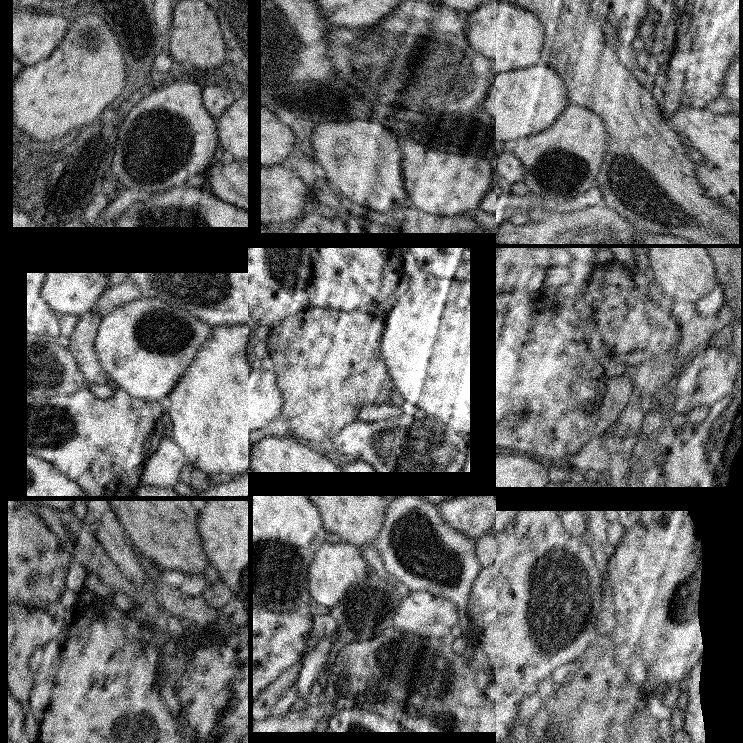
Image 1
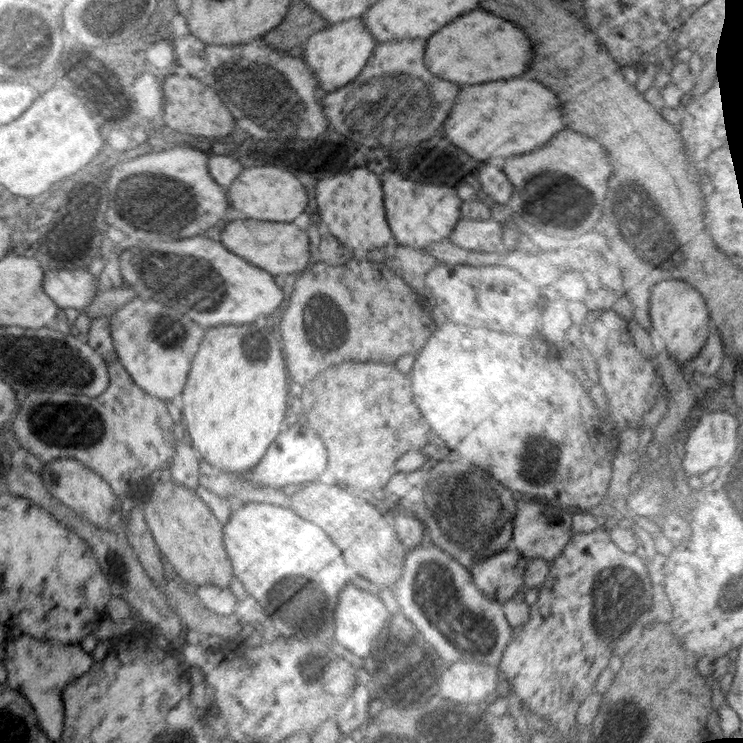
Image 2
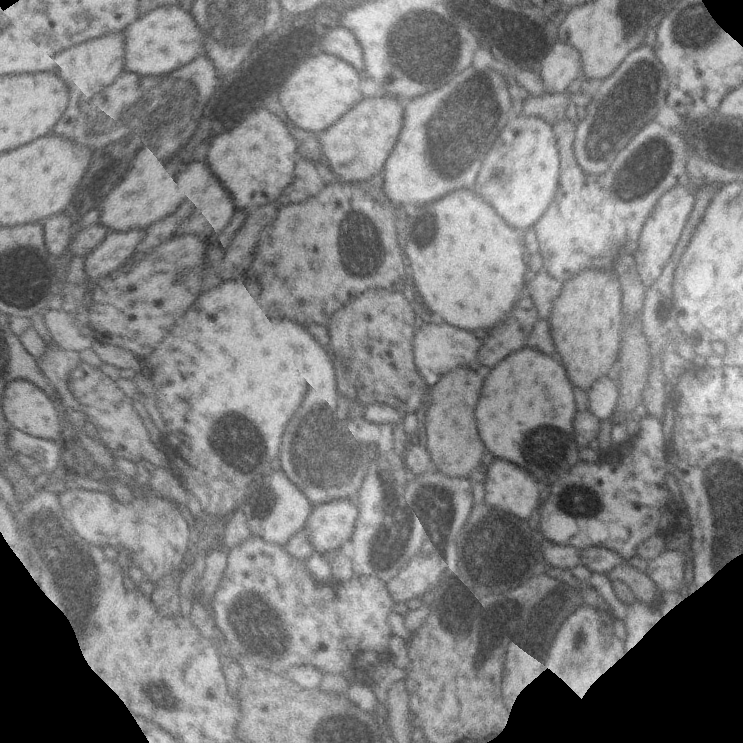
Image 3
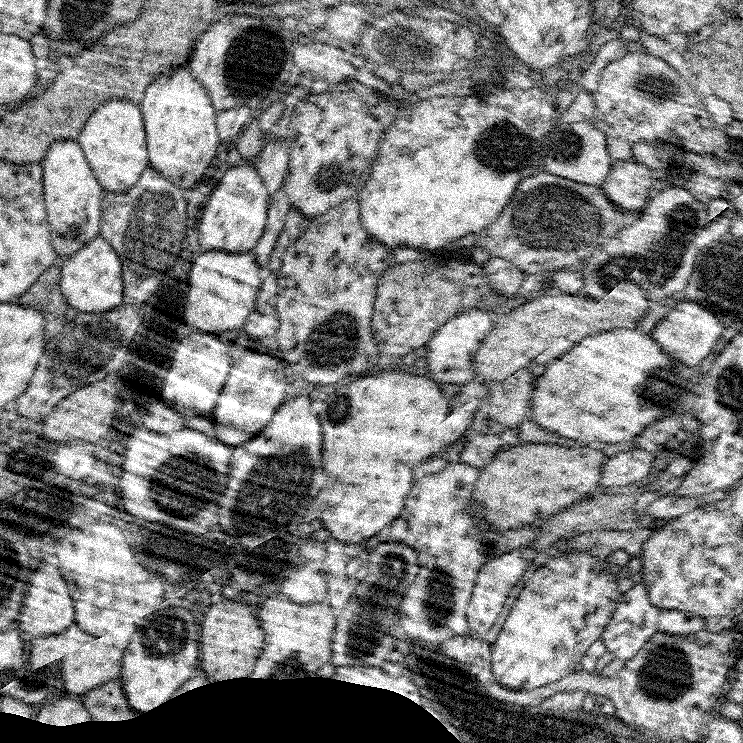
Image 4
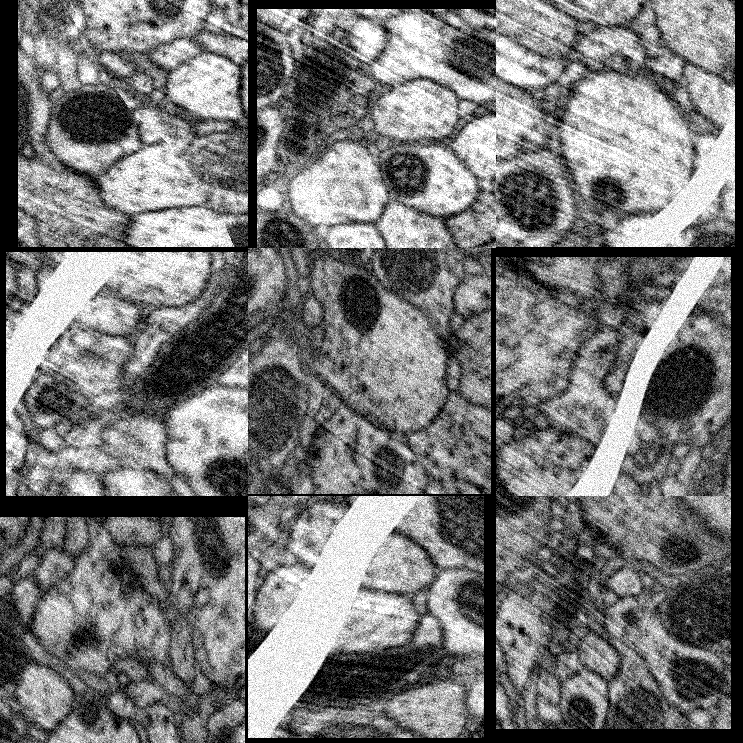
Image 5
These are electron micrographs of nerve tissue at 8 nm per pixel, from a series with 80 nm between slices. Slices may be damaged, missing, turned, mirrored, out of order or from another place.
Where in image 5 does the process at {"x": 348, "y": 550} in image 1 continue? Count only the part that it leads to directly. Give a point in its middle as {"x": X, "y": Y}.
{"x": 45, "y": 698}

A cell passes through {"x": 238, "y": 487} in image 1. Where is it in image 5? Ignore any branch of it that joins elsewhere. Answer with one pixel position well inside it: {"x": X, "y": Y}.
{"x": 506, "y": 58}

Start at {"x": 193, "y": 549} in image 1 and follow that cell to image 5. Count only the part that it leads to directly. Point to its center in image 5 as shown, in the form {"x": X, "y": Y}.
{"x": 705, "y": 27}

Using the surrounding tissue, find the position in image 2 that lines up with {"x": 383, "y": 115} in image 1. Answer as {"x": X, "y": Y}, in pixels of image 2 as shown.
{"x": 374, "y": 160}

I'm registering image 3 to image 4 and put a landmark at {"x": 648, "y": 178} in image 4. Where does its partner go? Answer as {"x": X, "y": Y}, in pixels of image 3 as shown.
{"x": 333, "y": 553}

